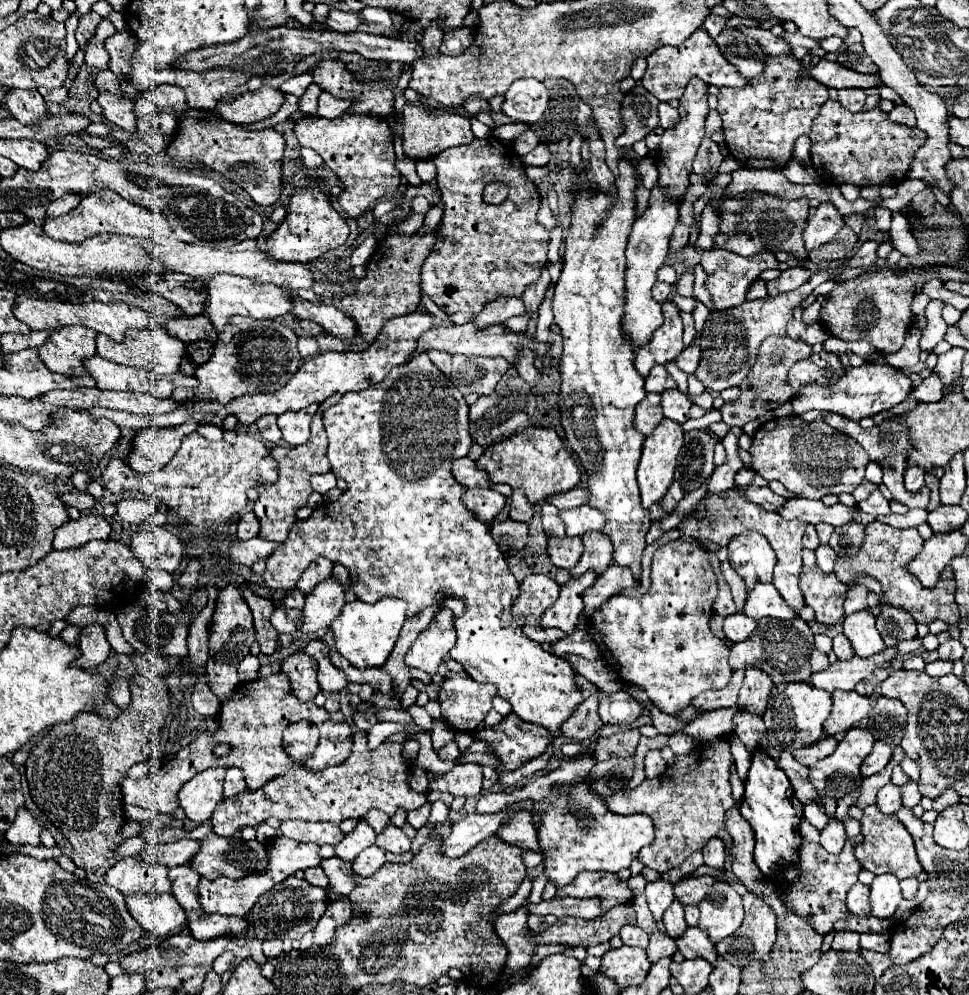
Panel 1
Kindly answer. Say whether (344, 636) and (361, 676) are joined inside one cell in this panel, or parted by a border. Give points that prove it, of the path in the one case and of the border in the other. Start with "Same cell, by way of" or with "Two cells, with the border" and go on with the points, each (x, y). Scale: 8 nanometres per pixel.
Two cells, with the border (334, 641), (339, 654), (344, 656), (358, 669), (383, 667)

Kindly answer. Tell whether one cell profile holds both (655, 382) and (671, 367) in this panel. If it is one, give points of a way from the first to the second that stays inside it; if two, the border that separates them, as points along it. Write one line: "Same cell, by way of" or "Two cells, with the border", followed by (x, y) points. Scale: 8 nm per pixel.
Two cells, with the border (664, 365), (665, 370), (667, 370), (667, 372), (673, 377), (673, 380), (676, 381), (676, 387)

